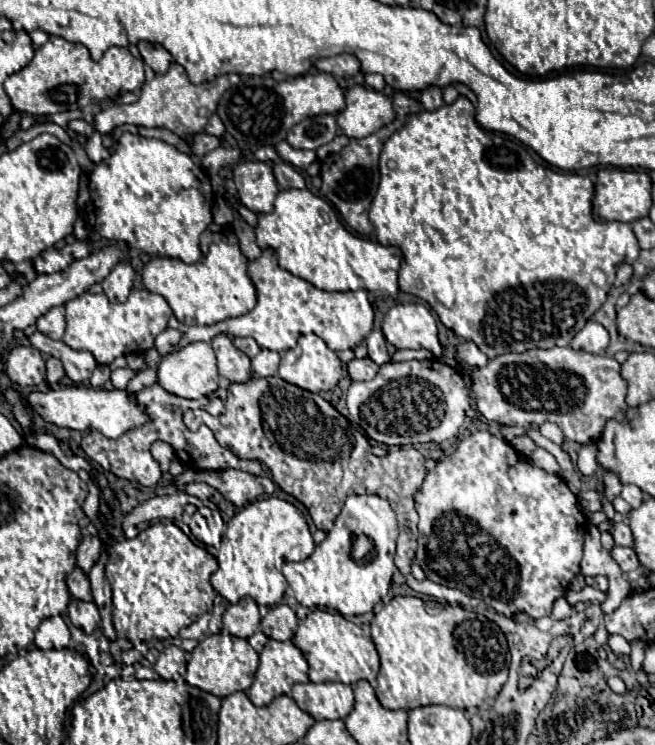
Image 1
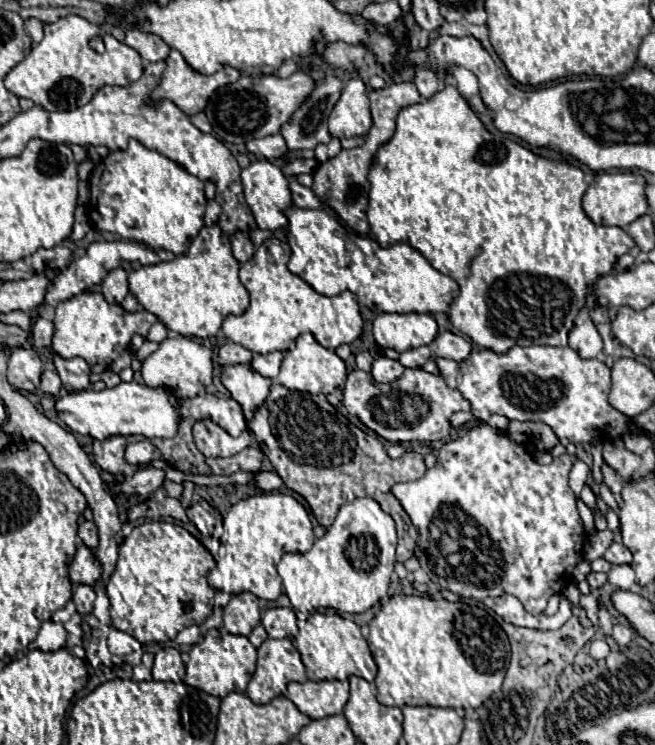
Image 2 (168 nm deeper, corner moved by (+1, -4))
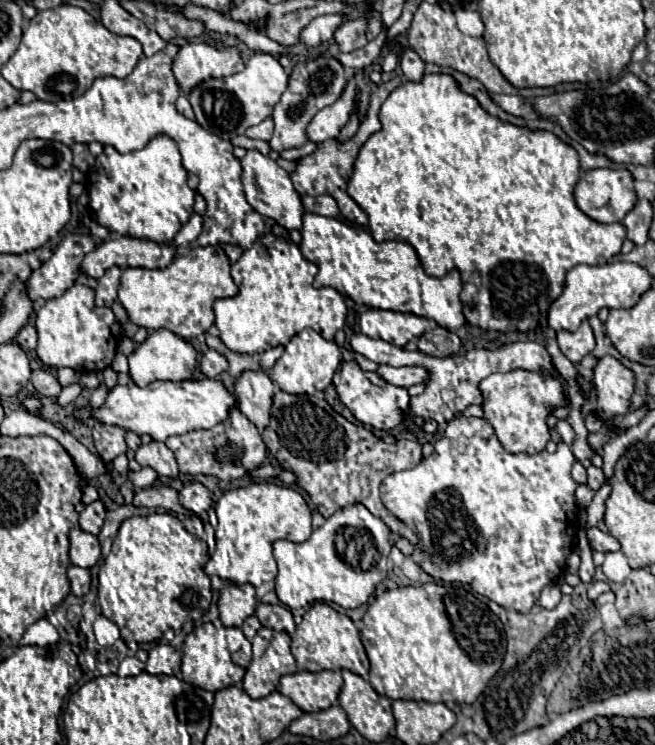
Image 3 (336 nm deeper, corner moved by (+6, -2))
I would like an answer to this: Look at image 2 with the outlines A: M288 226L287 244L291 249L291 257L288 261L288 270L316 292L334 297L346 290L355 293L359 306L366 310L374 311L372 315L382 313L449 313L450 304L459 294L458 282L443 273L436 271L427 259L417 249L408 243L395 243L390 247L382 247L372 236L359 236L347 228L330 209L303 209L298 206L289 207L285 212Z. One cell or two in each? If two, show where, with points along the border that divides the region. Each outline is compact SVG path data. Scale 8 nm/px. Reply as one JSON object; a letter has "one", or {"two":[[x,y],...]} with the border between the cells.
{"A":"one"}

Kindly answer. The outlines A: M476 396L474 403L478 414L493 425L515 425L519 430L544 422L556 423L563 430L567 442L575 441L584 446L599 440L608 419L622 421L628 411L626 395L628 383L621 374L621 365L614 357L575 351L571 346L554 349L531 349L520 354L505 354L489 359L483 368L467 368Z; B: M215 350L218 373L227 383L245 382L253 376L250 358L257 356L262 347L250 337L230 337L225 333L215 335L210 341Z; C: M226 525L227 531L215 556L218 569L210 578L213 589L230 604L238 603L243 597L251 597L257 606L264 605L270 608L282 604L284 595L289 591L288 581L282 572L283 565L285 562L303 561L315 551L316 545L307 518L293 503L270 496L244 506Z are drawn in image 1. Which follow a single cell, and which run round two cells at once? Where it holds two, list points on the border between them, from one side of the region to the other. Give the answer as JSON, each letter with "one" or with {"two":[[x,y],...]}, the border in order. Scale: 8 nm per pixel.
{"A":"one","B":{"two":[[232,338],[232,342],[249,358]]},"C":"one"}

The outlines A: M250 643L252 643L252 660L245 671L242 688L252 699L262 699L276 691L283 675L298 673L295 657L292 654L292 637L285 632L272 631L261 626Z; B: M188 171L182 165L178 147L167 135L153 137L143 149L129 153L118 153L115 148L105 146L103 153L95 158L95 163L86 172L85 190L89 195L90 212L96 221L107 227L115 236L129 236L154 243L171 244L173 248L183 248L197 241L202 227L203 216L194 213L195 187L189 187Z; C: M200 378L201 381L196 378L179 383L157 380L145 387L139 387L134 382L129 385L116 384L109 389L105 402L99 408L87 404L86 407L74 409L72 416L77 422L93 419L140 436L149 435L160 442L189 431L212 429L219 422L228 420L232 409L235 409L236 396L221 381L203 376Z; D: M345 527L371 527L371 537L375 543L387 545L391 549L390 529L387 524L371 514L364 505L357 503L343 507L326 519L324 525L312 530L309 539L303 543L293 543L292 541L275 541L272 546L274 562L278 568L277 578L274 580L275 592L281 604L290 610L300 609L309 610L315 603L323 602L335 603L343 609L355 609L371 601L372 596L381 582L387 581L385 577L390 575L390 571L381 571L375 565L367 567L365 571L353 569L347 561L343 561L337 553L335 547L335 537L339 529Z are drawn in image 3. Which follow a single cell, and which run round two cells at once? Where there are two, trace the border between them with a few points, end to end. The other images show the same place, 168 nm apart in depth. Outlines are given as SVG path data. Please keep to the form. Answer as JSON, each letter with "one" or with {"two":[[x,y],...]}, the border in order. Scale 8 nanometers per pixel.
{"A":"one","B":{"two":[[193,211],[172,238],[171,243]]},"C":"one","D":"one"}

